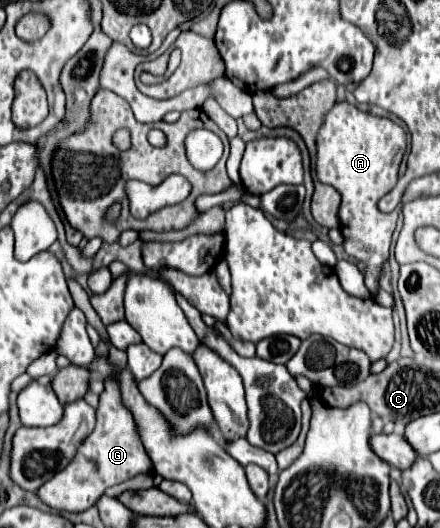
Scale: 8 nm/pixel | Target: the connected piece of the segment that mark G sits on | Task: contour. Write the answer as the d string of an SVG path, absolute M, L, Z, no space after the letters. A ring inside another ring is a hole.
M106 379L104 381L106 389L100 395L100 407L98 407L98 419L96 419L96 429L90 433L90 439L82 445L82 451L74 457L74 463L66 467L66 471L58 471L54 479L44 483L38 489L40 499L50 505L52 509L58 511L86 511L96 501L104 495L104 491L112 485L124 483L140 473L152 473L154 465L152 459L148 457L140 437L138 437L138 427L136 421L122 403L122 389L118 387L118 379Z

